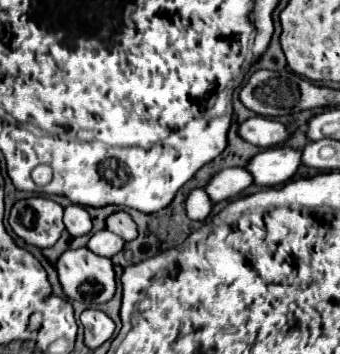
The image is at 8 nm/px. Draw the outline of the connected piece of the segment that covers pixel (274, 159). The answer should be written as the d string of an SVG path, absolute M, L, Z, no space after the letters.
M268 148L256 154L246 170L254 174L258 186L278 186L288 182L302 166L302 152L296 148Z

